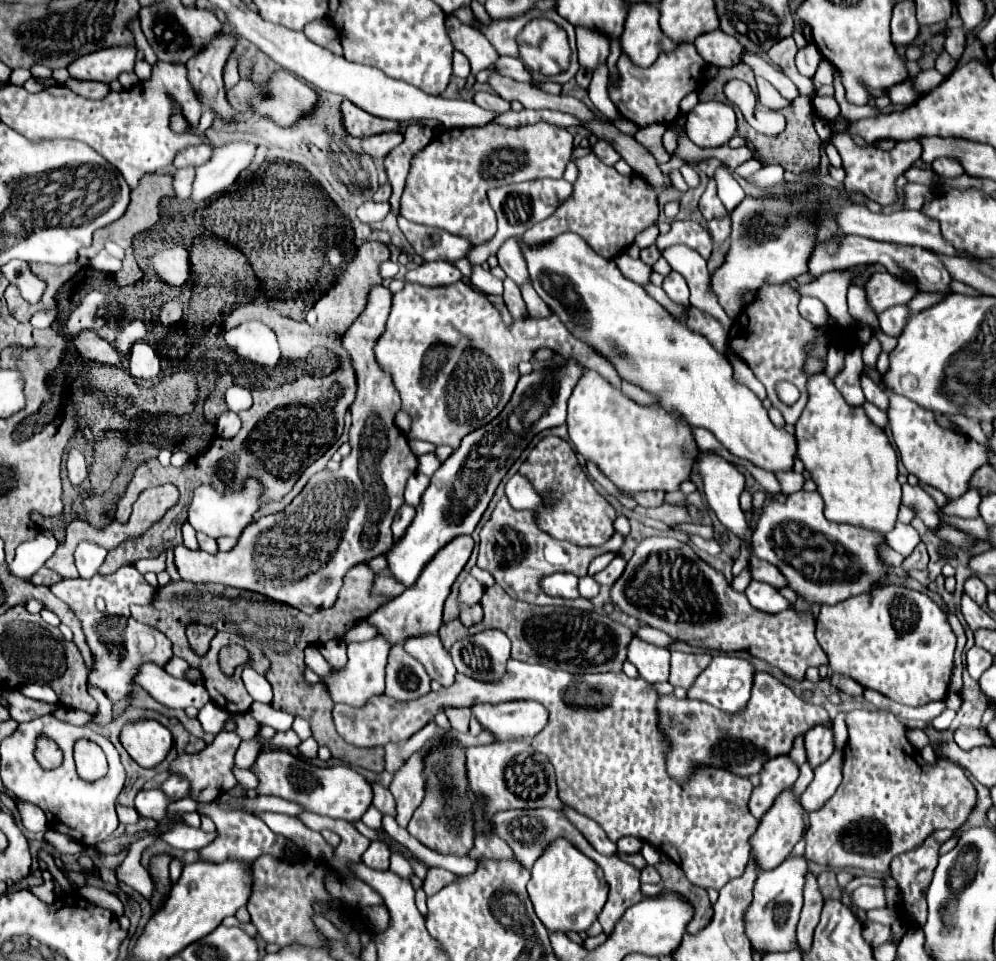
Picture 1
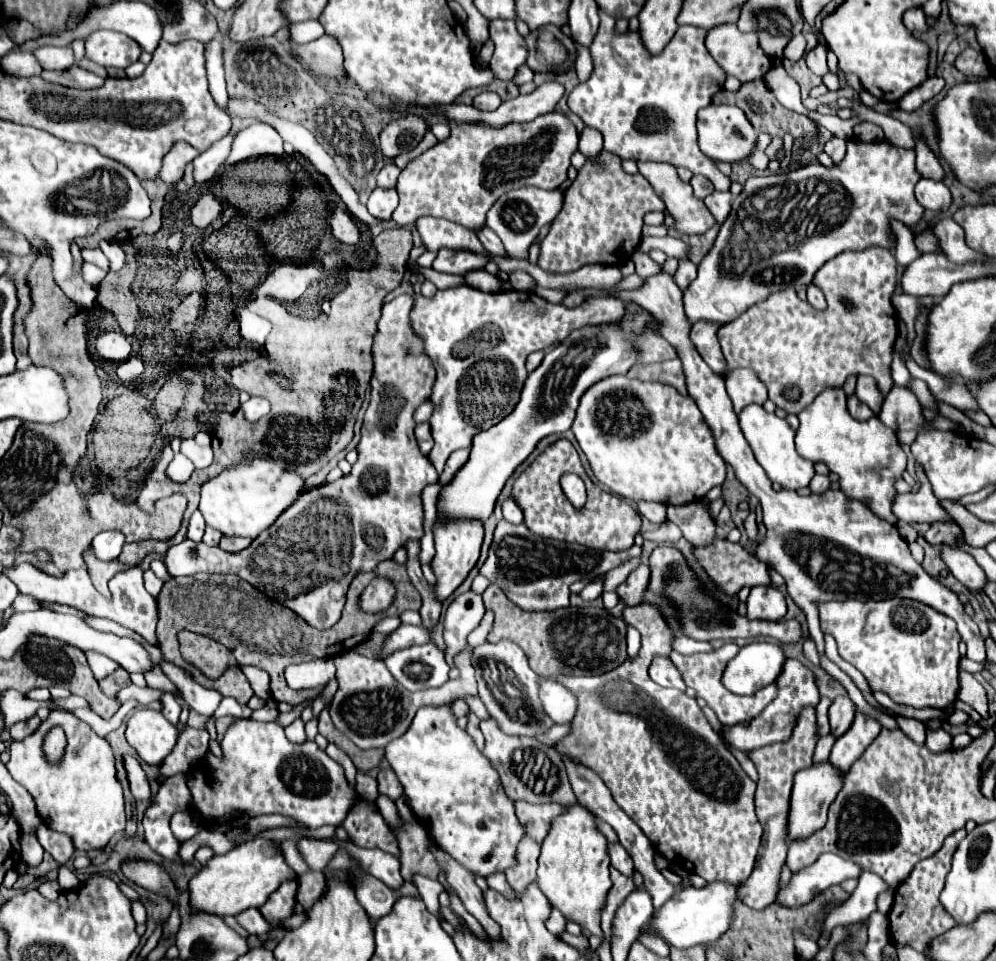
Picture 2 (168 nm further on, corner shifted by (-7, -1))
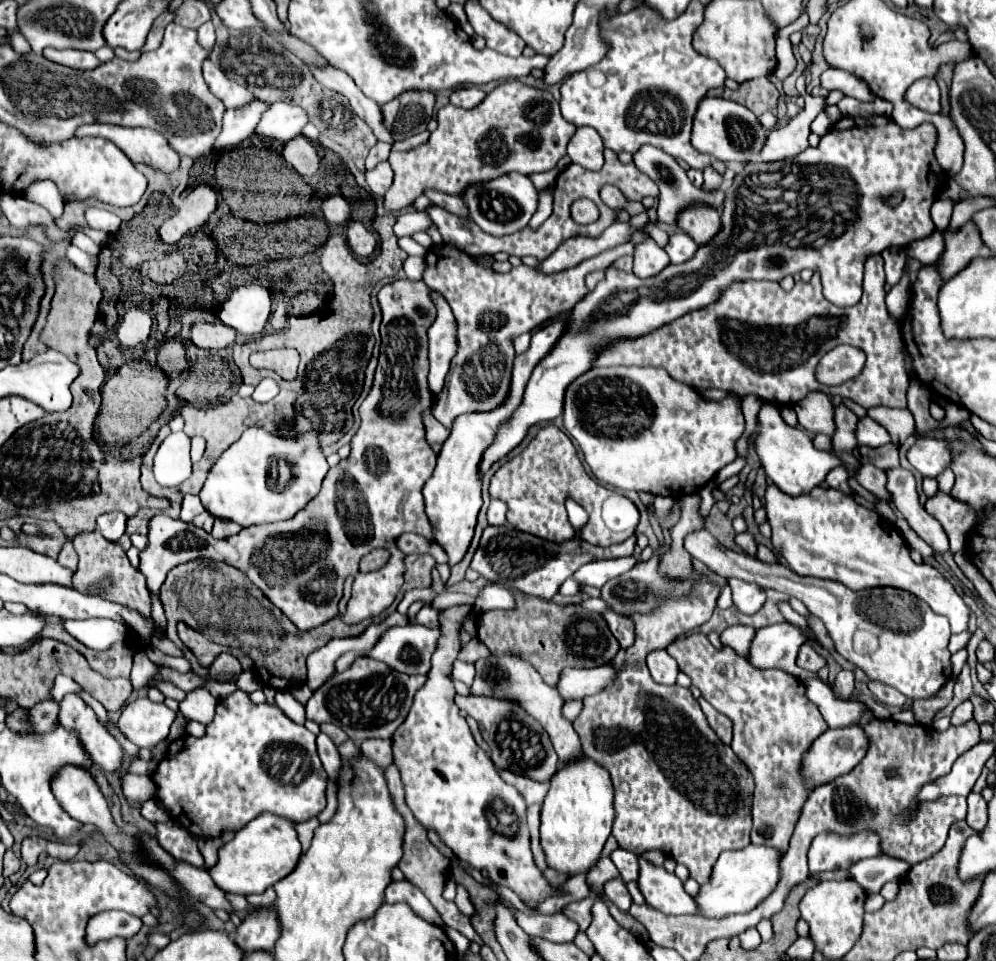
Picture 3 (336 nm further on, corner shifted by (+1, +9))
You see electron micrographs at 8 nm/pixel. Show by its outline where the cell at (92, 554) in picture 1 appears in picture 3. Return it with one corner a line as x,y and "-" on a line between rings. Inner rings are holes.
112,511
112,513
104,513
98,517
98,527
96,531
108,539
108,541
118,541
124,535
124,527
126,527
126,515

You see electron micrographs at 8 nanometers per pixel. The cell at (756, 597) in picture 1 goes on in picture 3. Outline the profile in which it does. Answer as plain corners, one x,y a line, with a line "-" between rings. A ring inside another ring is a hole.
730,579
730,587
732,587
732,597
734,597
734,605
746,613
746,615
754,615
762,609
764,601
766,601
766,593
764,589
756,587
754,583
740,581
740,579

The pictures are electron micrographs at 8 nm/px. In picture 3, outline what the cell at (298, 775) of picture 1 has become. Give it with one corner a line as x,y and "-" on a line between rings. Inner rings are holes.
236,691
224,699
218,701
218,707
216,707
216,717
214,721
208,725
206,729
206,735
204,737
192,737
192,735
186,735
182,739
176,739
170,743
170,749
168,749
168,755
160,761
156,773
152,775
156,787
158,787
158,799
160,803
166,807
166,811
170,813
172,819
176,819
176,823
182,823
192,835
196,837
220,837
224,831
228,829
240,829
244,827
248,821
252,821
254,817
262,815
264,811
272,811
274,815
278,817
284,817
292,823
302,823
302,821
308,821
316,815
320,815
320,811
326,807
326,783
328,783
328,775
318,759
318,753
316,753
316,735
312,735
304,725
296,725
292,723
278,707
268,707
268,705
254,705
248,701
248,693
244,691

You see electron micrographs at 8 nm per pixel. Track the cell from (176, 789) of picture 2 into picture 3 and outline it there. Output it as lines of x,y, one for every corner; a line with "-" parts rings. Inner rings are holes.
156,823
156,841
174,859
186,861
194,867
204,867
204,859
196,847
196,837
180,823

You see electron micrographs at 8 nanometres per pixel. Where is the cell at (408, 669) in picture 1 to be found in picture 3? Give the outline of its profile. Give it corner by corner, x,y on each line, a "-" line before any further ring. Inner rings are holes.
420,625
392,627
378,639
378,643
368,653
346,653
346,655
342,655
335,663
336,673
344,671
344,667
350,667
352,659
356,659
356,657
374,657
374,659
386,663
388,667
392,667
400,673
426,675
428,669
430,669
430,657
434,653
438,635
440,635
438,629
428,629
428,627
420,627

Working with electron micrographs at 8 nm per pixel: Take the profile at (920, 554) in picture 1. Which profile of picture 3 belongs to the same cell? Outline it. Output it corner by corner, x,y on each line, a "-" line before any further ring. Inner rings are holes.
936,493
926,501
926,511
940,521
944,531
950,535
952,541
952,553
964,549
964,543
968,539
968,533
978,523
978,513
972,509
972,505
964,501
956,501
954,497
946,493

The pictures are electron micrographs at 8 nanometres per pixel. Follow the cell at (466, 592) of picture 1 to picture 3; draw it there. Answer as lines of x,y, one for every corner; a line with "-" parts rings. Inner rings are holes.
456,605
440,611
440,639
432,655
432,667
426,675
428,681
416,693
406,721
392,735
394,765
402,777
406,803
422,827
436,831
444,845
470,867
478,871
486,869
490,879
498,885
510,887
526,899
542,901
544,897
554,895
556,889
546,883
532,861
526,803
512,785
502,781
488,753
476,745
466,719
460,717
454,703
456,691
450,679
452,663
462,649
460,631
464,617
470,611
472,605
-
504,823
516,825
514,835
502,831

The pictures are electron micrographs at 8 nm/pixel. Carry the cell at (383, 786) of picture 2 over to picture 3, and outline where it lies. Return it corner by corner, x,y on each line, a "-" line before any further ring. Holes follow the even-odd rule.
366,739
360,749
362,749
366,759
374,761
382,769
386,769
392,763
392,741
390,739
386,739
386,741
382,741
382,739

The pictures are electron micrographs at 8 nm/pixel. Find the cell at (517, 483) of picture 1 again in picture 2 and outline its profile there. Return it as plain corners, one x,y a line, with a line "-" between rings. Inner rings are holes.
512,497
502,503
502,515
504,515
504,519
506,519
508,523
512,523
512,525
520,525
522,519
524,519
524,515
520,513
520,507
516,505
516,501
514,501

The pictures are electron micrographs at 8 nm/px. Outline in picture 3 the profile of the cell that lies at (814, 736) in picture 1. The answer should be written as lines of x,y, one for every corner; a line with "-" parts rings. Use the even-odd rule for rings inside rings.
840,671
832,683
832,691
838,699
848,701
854,691
854,675
850,671

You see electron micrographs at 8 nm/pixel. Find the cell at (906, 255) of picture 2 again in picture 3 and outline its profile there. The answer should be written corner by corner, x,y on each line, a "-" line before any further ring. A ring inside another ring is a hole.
934,231
932,235
928,235
928,237
924,237
924,239
912,241
912,243
906,247
906,253
908,253
908,257
918,259
922,265
930,265
930,263
936,263
936,261
938,261
942,249
944,249
942,233
940,233
940,231

